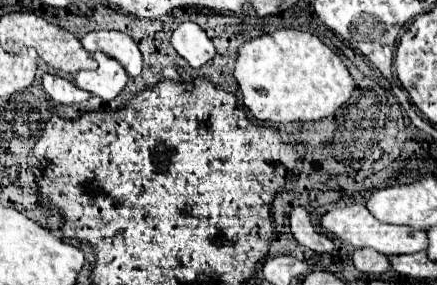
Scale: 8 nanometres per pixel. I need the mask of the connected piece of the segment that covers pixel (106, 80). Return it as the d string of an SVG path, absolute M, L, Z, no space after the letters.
M97 51L91 57L99 63L99 67L95 71L79 71L75 75L75 85L93 95L99 95L105 101L115 99L127 83L127 73L109 55L103 55Z

